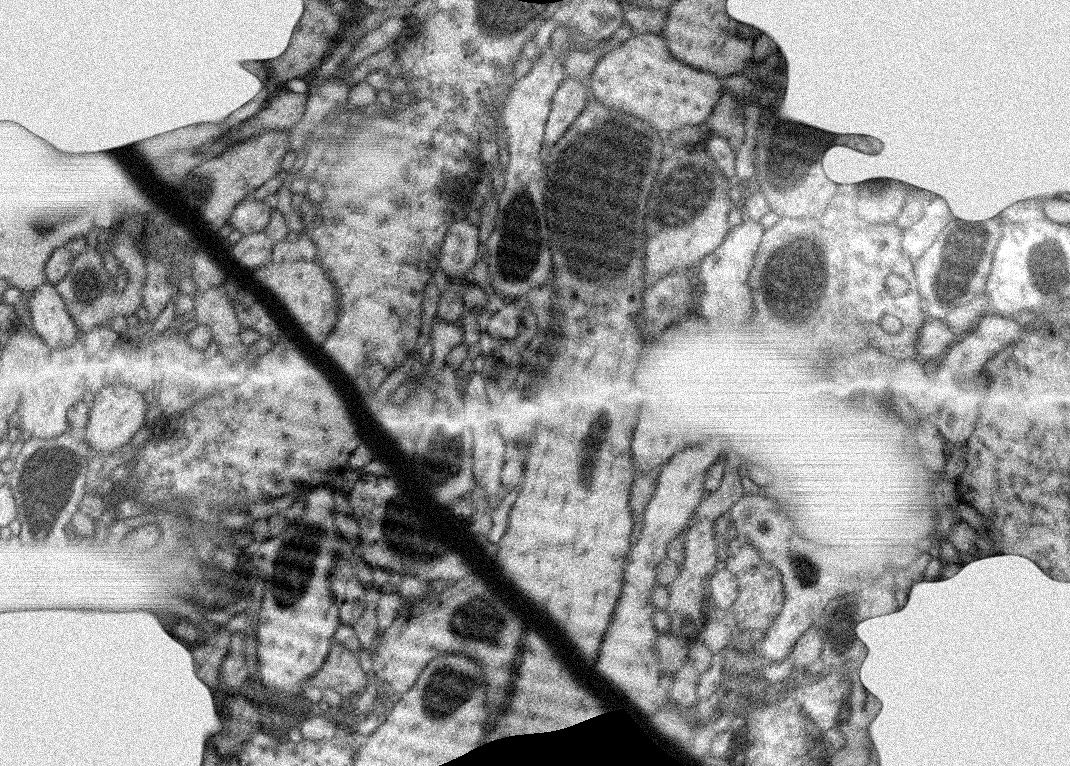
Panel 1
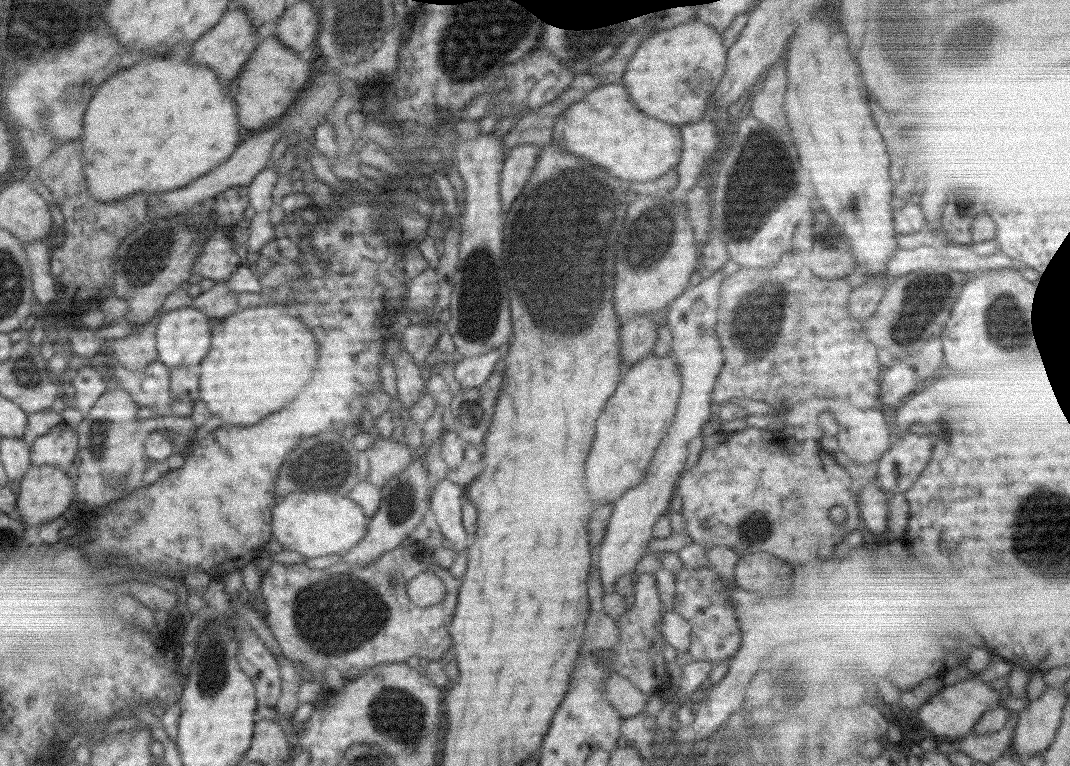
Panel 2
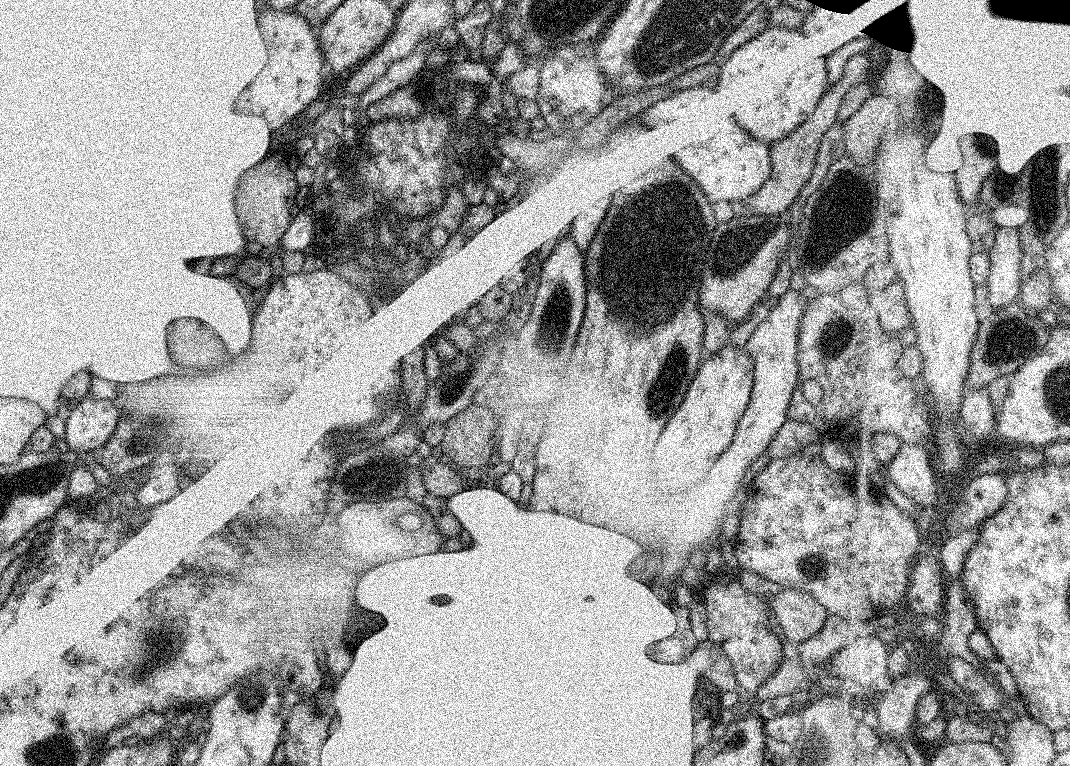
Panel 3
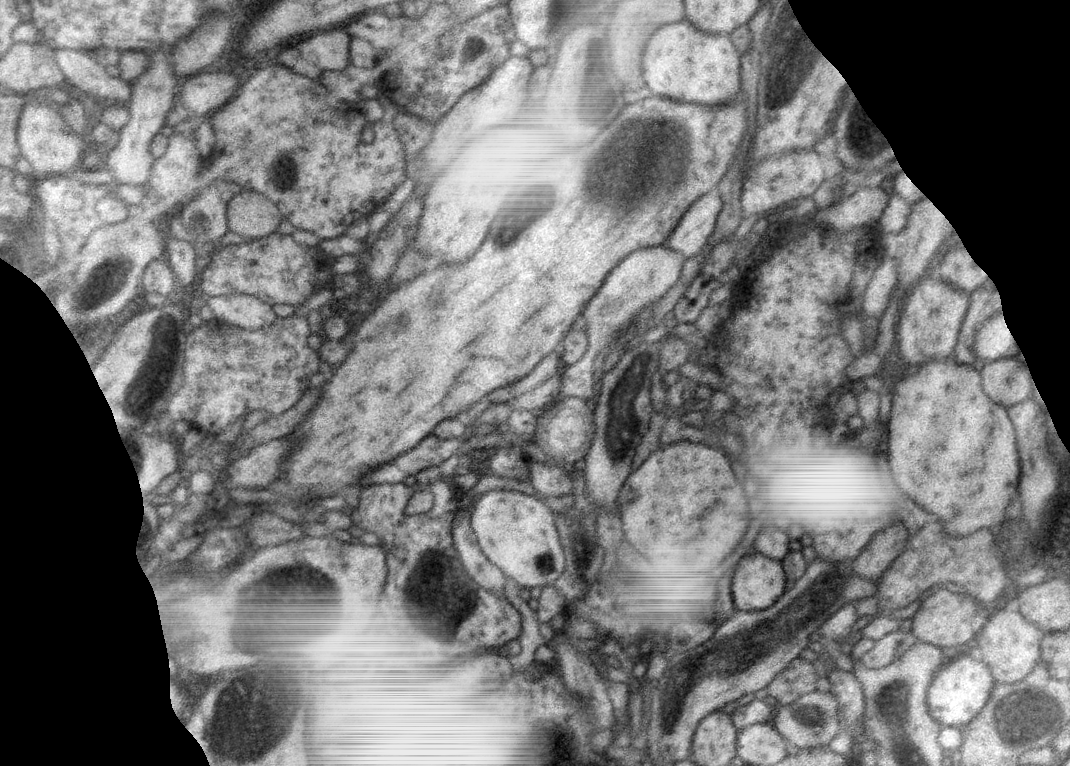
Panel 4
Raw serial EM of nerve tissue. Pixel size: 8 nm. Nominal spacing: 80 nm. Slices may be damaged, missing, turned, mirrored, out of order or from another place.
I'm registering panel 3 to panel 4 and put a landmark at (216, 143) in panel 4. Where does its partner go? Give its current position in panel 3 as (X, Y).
(878, 612)

